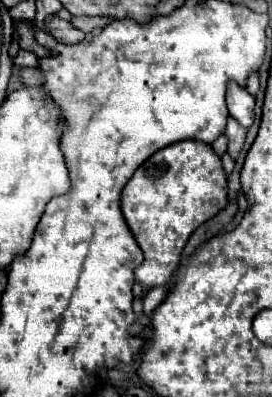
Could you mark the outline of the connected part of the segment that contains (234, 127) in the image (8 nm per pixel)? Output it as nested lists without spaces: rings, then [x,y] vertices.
[[[229,117],[229,121],[227,121],[227,129],[225,129],[225,135],[227,135],[227,139],[229,139],[227,153],[229,153],[233,159],[237,159],[237,155],[239,155],[243,143],[245,143],[245,133],[247,133],[247,131],[243,131],[243,127],[239,127],[239,123],[235,123],[235,119]]]

